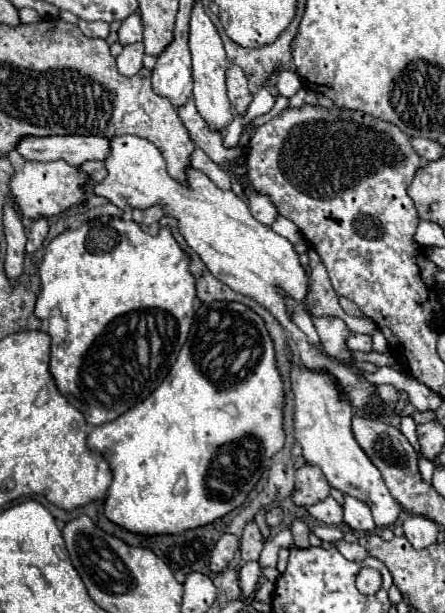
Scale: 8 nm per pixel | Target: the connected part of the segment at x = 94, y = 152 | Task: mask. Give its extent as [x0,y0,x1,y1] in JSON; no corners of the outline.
[16,135,110,165]

